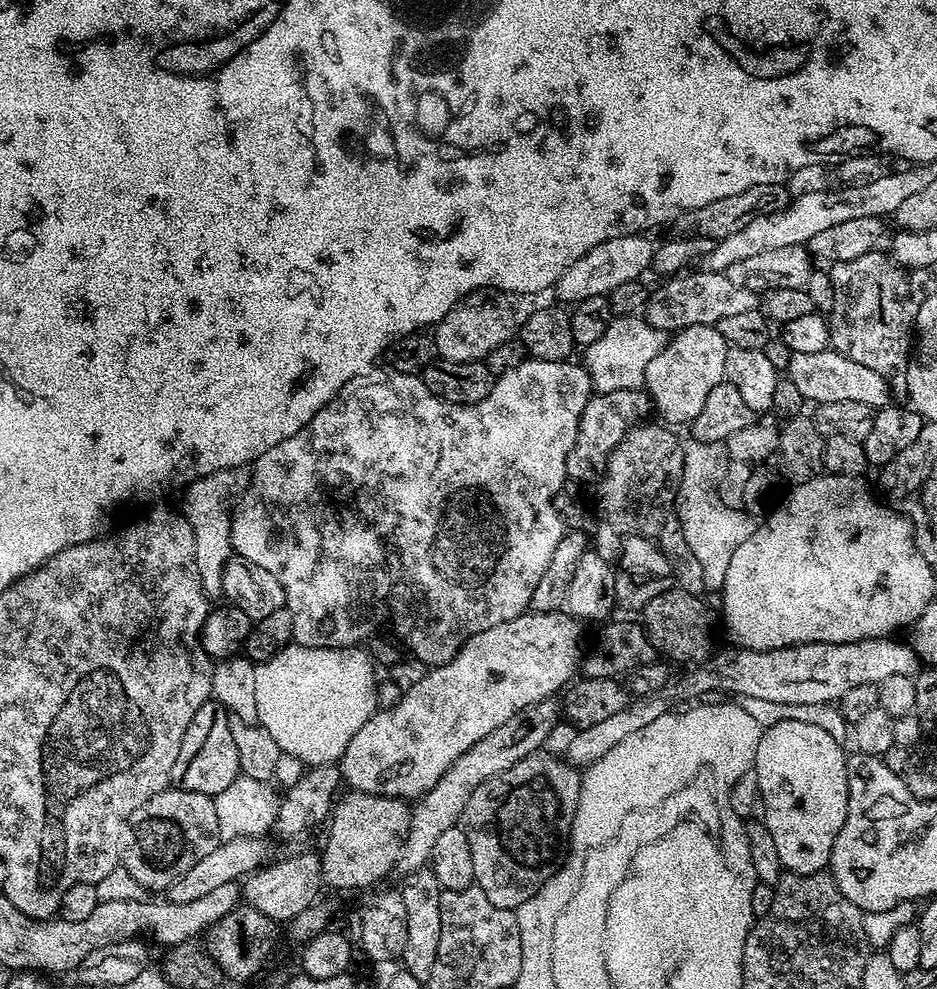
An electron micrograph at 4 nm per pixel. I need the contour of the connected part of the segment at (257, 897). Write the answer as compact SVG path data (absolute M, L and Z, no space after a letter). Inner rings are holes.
M300 852L272 865L261 866L251 873L242 884L242 900L247 907L266 914L271 920L289 922L317 903L316 895L322 891L320 874L321 857L316 852Z

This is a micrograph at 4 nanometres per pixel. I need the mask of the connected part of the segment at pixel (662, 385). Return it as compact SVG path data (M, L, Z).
M695 324L680 329L665 343L662 351L650 358L650 366L646 366L644 388L651 407L660 411L659 419L665 425L688 426L694 418L698 418L710 390L725 383L728 350L728 343L713 325Z

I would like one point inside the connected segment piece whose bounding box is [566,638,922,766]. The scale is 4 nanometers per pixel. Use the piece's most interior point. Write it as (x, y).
(801, 673)

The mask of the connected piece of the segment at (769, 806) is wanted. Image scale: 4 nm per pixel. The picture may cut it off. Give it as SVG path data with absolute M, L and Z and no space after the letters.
M782 720L763 729L754 775L764 803L762 819L774 834L778 858L797 876L825 871L832 847L848 817L848 765L844 749L827 732L809 722Z

